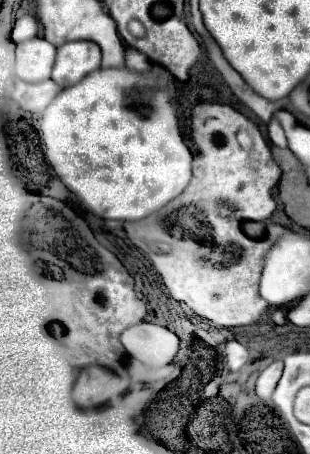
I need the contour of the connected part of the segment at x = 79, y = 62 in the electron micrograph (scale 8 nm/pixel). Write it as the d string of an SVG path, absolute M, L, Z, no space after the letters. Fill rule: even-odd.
M72 41L68 45L58 47L52 79L62 87L70 87L88 73L96 71L98 67L100 67L100 47L92 41Z

